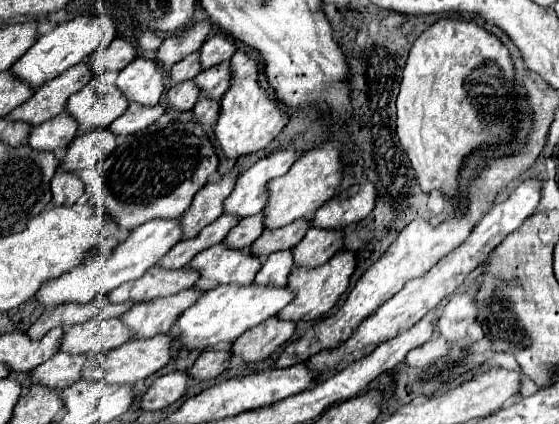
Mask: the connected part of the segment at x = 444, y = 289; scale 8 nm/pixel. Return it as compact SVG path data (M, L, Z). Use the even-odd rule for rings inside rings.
M525 180L521 182L515 192L503 200L499 200L485 216L483 220L473 228L473 232L467 236L467 240L463 244L459 244L453 252L449 252L445 258L441 258L425 276L415 278L411 282L407 282L403 286L403 290L399 294L395 294L389 302L385 302L373 316L369 316L355 332L353 336L341 344L335 350L325 350L315 354L309 362L313 368L319 368L323 372L337 372L343 370L347 364L351 364L351 360L355 360L359 354L363 354L367 348L373 348L385 340L389 340L391 336L397 336L399 332L405 332L407 328L411 328L411 324L419 322L431 308L435 308L443 298L451 296L461 284L463 280L479 266L483 266L489 258L489 254L503 242L503 238L509 232L515 232L523 220L527 220L531 214L537 212L541 200L541 182L539 180Z

